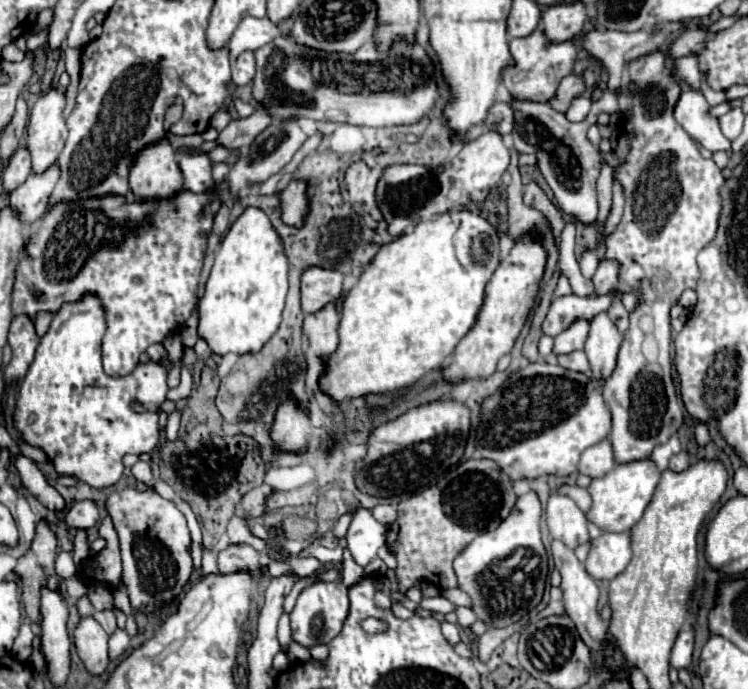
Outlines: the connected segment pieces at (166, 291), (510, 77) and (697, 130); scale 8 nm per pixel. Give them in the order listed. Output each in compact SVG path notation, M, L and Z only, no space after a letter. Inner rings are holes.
M188 190L176 194L174 200L170 202L132 202L128 204L124 198L120 196L104 196L104 198L92 198L92 200L84 200L84 202L62 202L60 206L54 206L50 212L46 212L40 220L36 220L32 224L30 230L30 244L26 246L26 252L20 258L20 264L16 268L16 284L14 284L14 292L12 292L12 312L14 314L30 314L32 318L40 312L40 310L50 310L56 312L60 308L60 302L76 302L76 298L82 298L84 292L94 292L102 298L104 310L106 310L106 320L108 320L108 330L102 338L102 366L104 372L108 376L124 376L130 374L136 364L140 362L140 354L154 342L164 342L164 338L170 334L170 330L178 330L184 326L184 320L190 316L190 312L194 310L196 304L196 288L198 288L198 278L200 278L200 270L204 264L204 254L206 254L206 244L208 244L208 234L212 228L212 220L216 216L216 212L220 210L220 198L216 192L204 192L204 194L192 194Z
M536 28L530 36L512 38L508 42L514 64L504 68L504 84L514 98L524 98L532 102L548 102L556 92L560 80L572 74L576 64L576 46L572 40L550 42L542 28Z
M684 90L680 102L676 104L674 118L676 122L704 148L718 152L730 150L730 140L722 134L718 118L710 116L710 104L704 94L698 90Z

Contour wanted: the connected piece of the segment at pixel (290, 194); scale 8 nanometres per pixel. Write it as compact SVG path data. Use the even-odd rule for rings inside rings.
M290 182L282 190L282 220L290 226L300 226L308 212L308 196L304 182Z

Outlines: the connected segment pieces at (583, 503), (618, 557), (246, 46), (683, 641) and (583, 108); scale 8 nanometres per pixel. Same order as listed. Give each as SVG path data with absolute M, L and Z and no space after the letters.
M562 484L556 488L556 494L564 494L568 498L572 498L580 510L588 510L590 508L590 494L586 488L578 488L578 486L570 486L570 484Z
M602 532L592 540L584 568L594 580L614 580L628 566L630 556L628 532Z
M254 16L244 18L228 42L230 60L236 60L236 56L246 50L258 50L276 36L280 36L280 28L268 22L268 18L254 18Z
M692 628L680 630L678 638L674 642L674 648L672 648L672 660L670 660L670 664L676 670L688 668L690 662L692 662L692 650L694 650L694 630Z
M580 98L580 100L574 100L574 104L572 104L568 114L570 114L572 122L580 122L580 120L584 120L588 116L588 112L590 112L590 100Z

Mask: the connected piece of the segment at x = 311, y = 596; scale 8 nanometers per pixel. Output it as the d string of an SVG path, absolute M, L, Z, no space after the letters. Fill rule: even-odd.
M314 580L308 588L304 588L296 600L296 606L290 614L292 622L292 638L302 644L304 648L316 646L316 644L328 644L338 632L340 626L344 624L344 618L348 614L348 588L342 584L332 584L332 582L322 582Z

